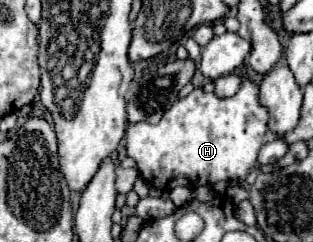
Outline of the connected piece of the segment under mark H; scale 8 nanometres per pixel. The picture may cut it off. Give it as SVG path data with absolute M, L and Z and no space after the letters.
M242 77L242 85L232 97L218 97L196 87L190 95L178 99L158 125L134 123L126 129L126 153L138 163L138 171L152 187L212 187L216 181L246 179L256 167L256 155L262 145L276 139L268 127L270 113L260 103L258 85Z

